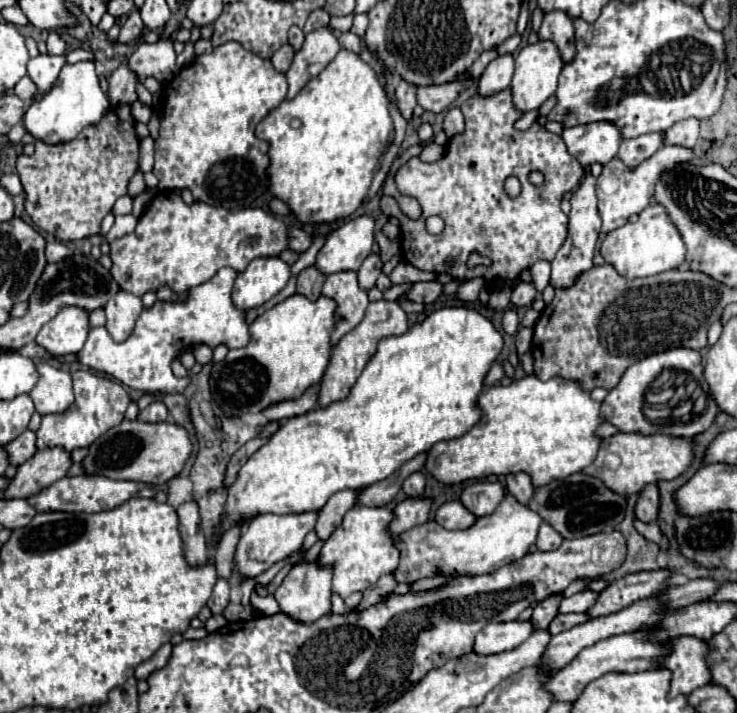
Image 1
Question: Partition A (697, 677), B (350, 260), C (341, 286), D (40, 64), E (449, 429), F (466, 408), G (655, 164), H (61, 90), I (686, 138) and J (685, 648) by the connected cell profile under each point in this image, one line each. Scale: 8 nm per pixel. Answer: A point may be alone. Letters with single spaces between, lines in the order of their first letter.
A J
B
C
D
E F
G
H
I

